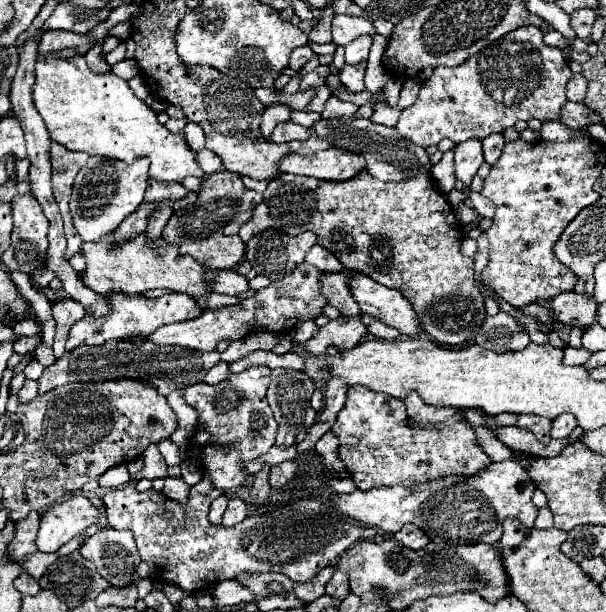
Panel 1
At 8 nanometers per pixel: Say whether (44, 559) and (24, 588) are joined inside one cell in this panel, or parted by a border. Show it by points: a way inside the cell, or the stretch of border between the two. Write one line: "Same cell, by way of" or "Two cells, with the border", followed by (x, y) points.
Two cells, with the border (23, 571), (26, 571), (26, 573), (28, 573), (28, 575), (31, 575), (35, 580), (38, 580)

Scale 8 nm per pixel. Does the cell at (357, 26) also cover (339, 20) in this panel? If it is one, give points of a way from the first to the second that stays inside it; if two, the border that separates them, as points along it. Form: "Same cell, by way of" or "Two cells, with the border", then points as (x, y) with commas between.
Same cell, by way of (348, 25)

